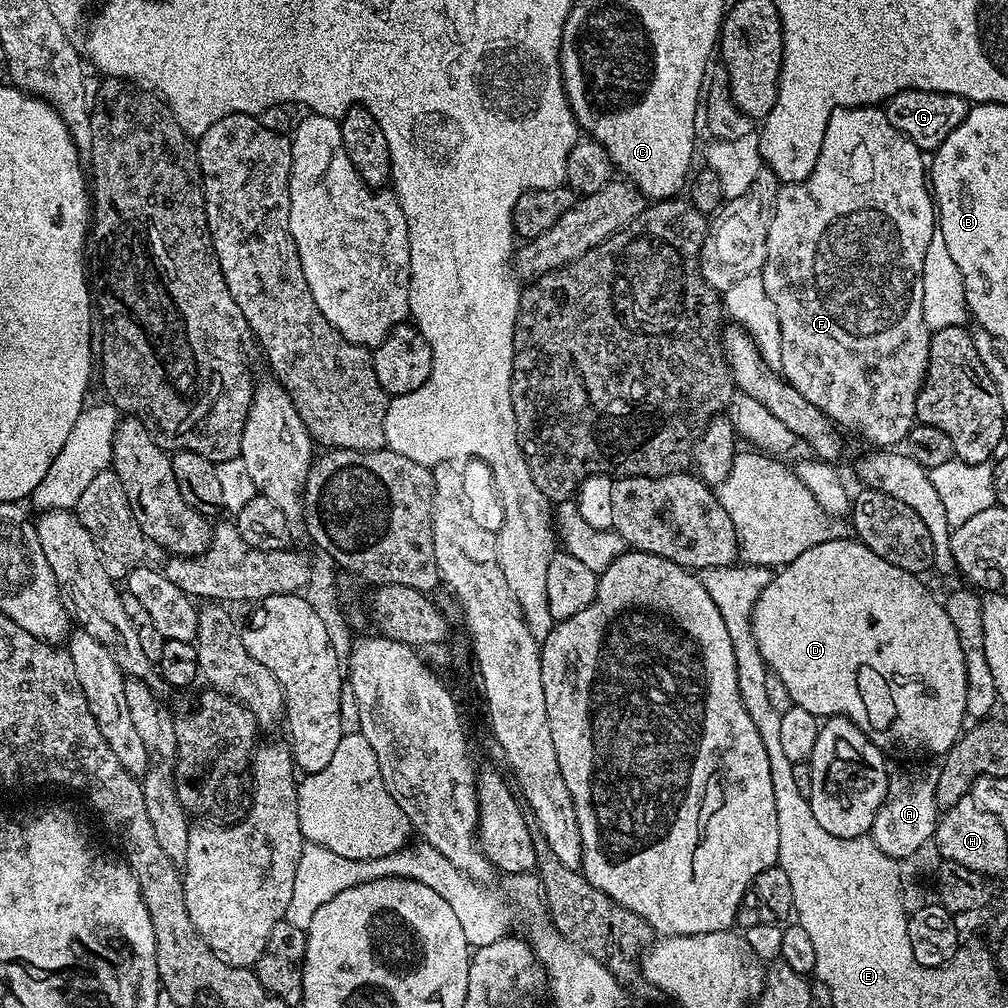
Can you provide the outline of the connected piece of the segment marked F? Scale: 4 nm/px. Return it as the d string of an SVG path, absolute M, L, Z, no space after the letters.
M883 107L835 108L830 114L830 122L826 122L814 170L810 170L810 174L802 182L783 185L776 193L774 210L770 218L770 234L766 234L764 267L758 273L762 286L766 286L766 298L774 302L774 310L778 314L778 326L782 330L782 354L778 368L784 380L794 390L798 390L807 402L812 402L818 410L824 412L834 425L841 429L853 428L862 439L878 444L874 446L899 445L912 429L912 425L917 423L916 399L924 384L928 365L930 331L923 320L922 272L926 248L931 235L938 229L938 213L930 191L930 180L926 175L926 156L925 160L924 156L922 149L914 146L910 138L906 138L898 130L894 130L894 126L890 126Z

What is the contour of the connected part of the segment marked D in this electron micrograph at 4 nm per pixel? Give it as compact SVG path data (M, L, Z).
M833 538L818 546L810 546L810 550L802 550L794 562L783 565L773 575L752 611L752 633L762 658L768 664L768 671L776 672L778 678L782 678L782 686L786 686L792 703L802 706L802 710L810 710L810 714L818 718L845 716L886 754L897 752L900 756L908 756L904 758L940 758L952 749L966 728L966 662L950 614L946 614L943 603L939 599L936 601L935 594L920 580L923 579L917 573L898 570L898 566L886 562L886 558L878 558L874 550L855 538Z

